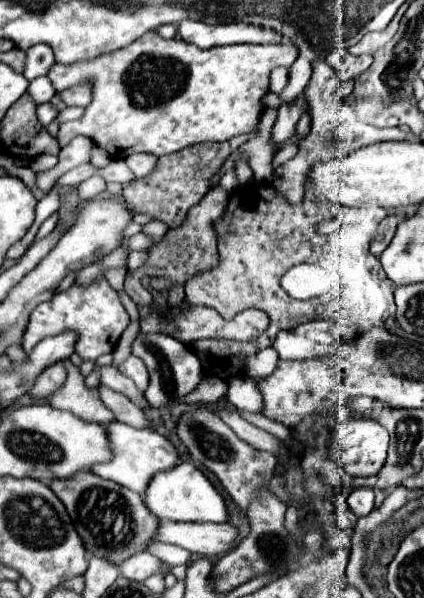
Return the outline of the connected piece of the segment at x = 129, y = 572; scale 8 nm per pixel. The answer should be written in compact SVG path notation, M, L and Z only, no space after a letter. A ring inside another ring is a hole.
M139 552L139 554L133 554L131 558L127 558L119 570L121 570L121 576L129 578L129 580L137 580L137 582L143 582L145 578L149 578L153 572L159 572L165 564L151 556L149 552Z

